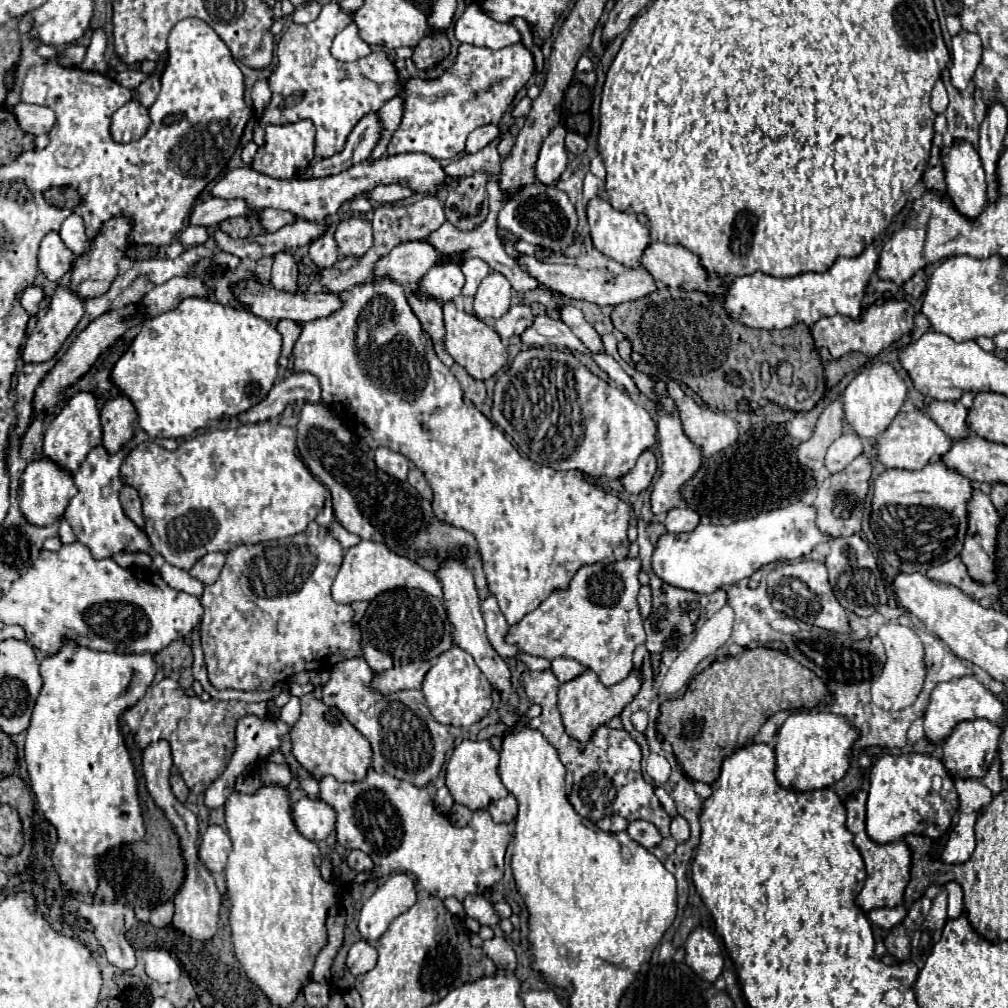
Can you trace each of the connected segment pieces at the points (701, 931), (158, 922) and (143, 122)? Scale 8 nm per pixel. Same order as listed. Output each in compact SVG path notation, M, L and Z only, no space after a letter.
M696 926L690 932L684 948L686 948L686 964L692 970L696 970L700 978L714 982L720 976L724 962L722 962L720 946L708 928Z
M162 902L158 904L154 910L152 910L152 916L150 916L150 922L154 926L166 926L172 922L172 914L174 914L174 904L172 902Z
M130 100L122 108L118 108L112 114L112 124L110 124L110 134L114 142L126 144L132 140L138 140L146 134L150 126L150 116L148 108L144 108L138 100Z

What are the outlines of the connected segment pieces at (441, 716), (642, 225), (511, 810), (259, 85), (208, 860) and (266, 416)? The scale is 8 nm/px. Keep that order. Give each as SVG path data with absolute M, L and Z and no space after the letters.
M456 644L448 652L440 654L434 660L432 668L426 672L426 676L422 680L422 692L424 692L426 706L428 706L430 714L440 724L472 726L478 720L482 720L488 714L488 710L492 708L492 686L490 686L490 682L480 672L474 658Z
M602 196L592 198L586 206L586 212L588 212L588 224L590 224L590 234L592 234L594 246L602 254L614 258L616 262L620 262L626 268L638 266L640 254L644 252L644 246L648 246L648 242L650 242L648 218L644 218L644 214L626 214L626 212L614 210L610 206L610 202Z
M508 794L506 798L492 802L488 806L488 812L490 812L490 816L492 816L494 822L498 822L498 824L500 822L510 824L510 822L514 822L514 818L518 814L518 802L516 802L516 798L512 794Z
M258 80L252 88L252 100L254 100L254 110L256 114L264 112L264 108L268 106L272 94L270 94L270 88L268 88L268 82L266 80Z
M208 826L208 830L202 834L202 842L198 850L204 866L214 874L224 872L230 850L232 850L232 842L228 832L220 826Z
M308 372L292 374L290 378L274 384L262 402L258 402L250 410L234 416L234 420L240 420L244 424L250 420L250 424L254 424L254 422L278 418L282 414L282 410L286 408L286 404L292 404L292 402L316 402L316 404L320 404L318 378L308 374Z

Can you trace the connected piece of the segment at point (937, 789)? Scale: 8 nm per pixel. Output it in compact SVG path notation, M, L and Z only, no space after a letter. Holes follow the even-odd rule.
M916 752L882 756L870 774L870 794L866 808L866 832L874 842L894 842L912 832L936 840L952 826L954 814L958 810L958 794L954 780L942 760ZM936 776L942 778L940 786L934 786Z

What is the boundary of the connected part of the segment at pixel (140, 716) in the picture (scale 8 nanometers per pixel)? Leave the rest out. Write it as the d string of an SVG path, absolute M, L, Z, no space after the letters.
M164 678L158 684L152 684L144 698L124 712L124 720L134 734L138 748L146 748L148 744L160 740L160 736L170 742L174 766L184 778L186 786L196 794L204 794L206 788L226 770L236 750L236 722L248 714L268 718L266 702L202 702L198 696L186 696L176 680Z

